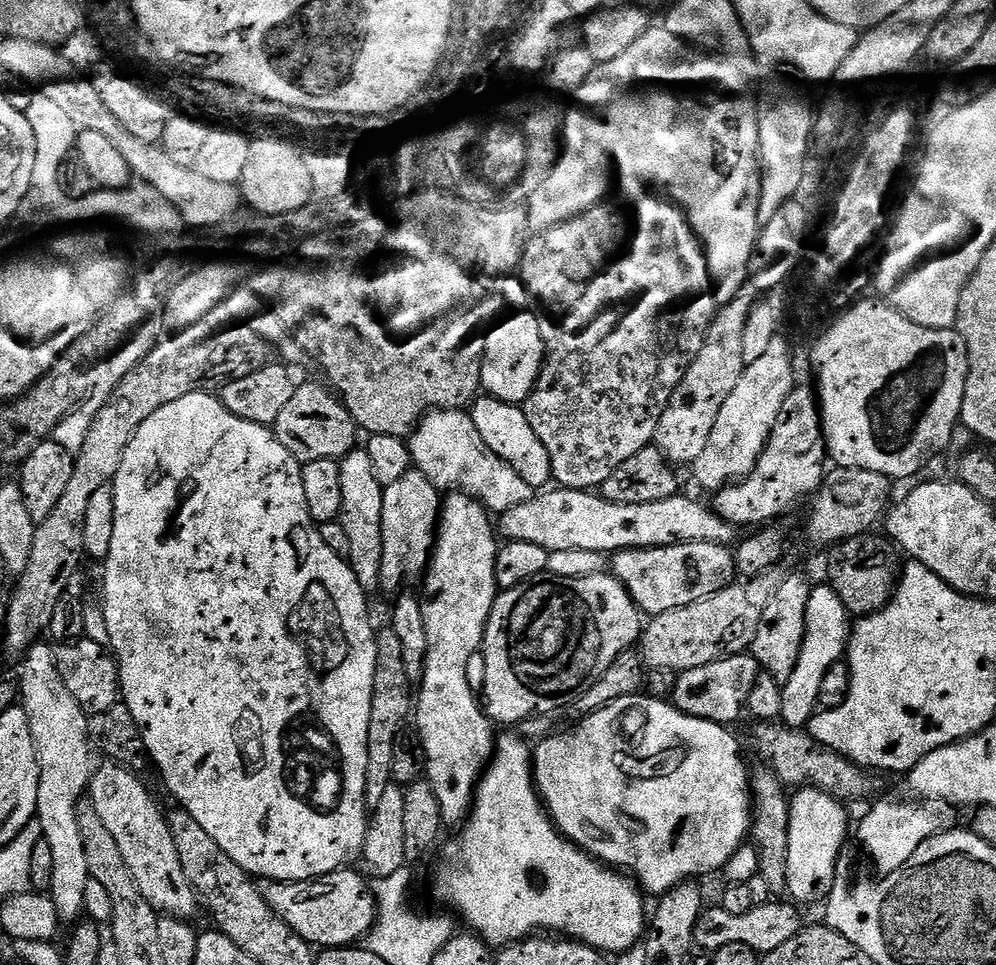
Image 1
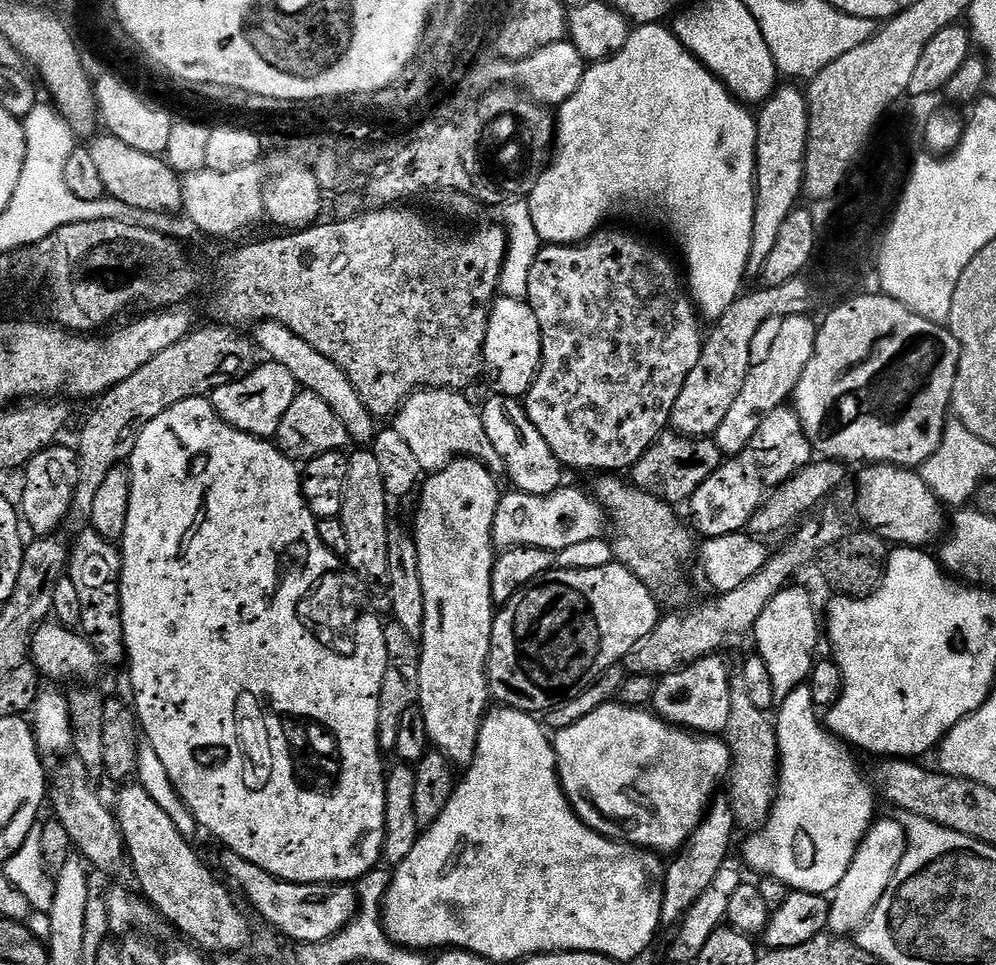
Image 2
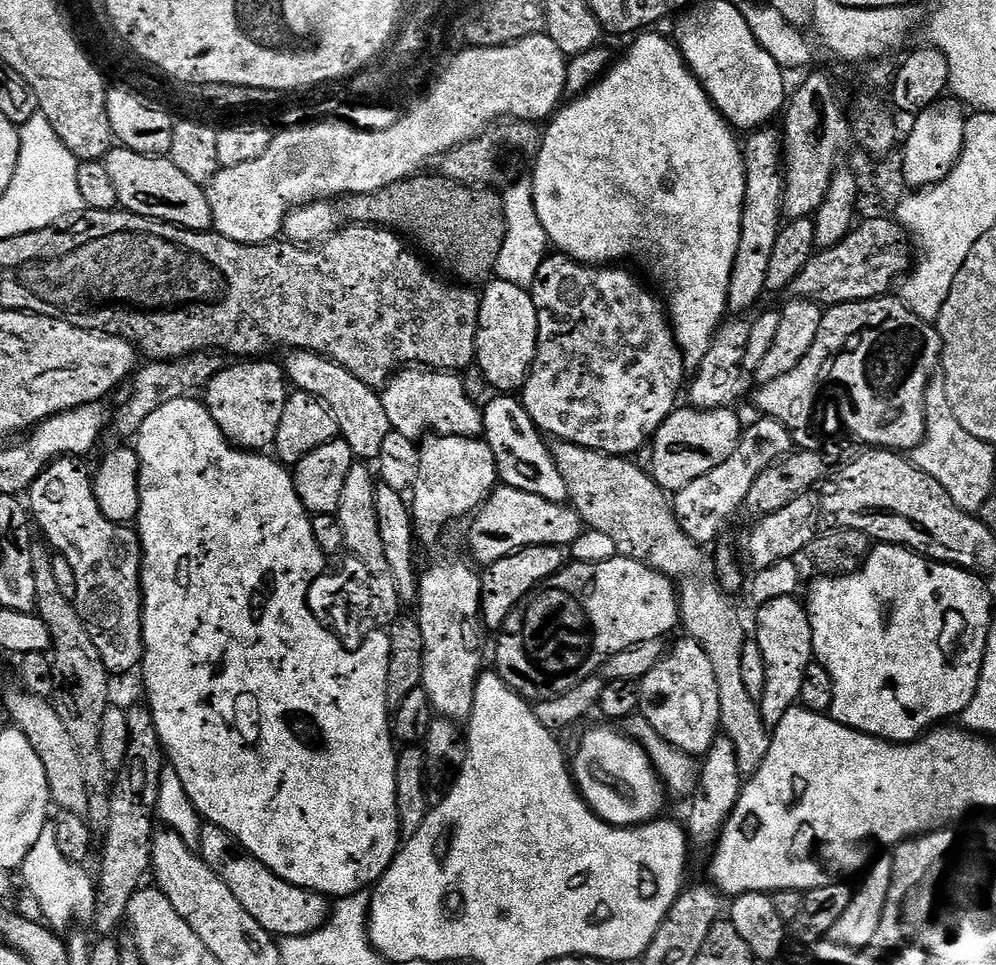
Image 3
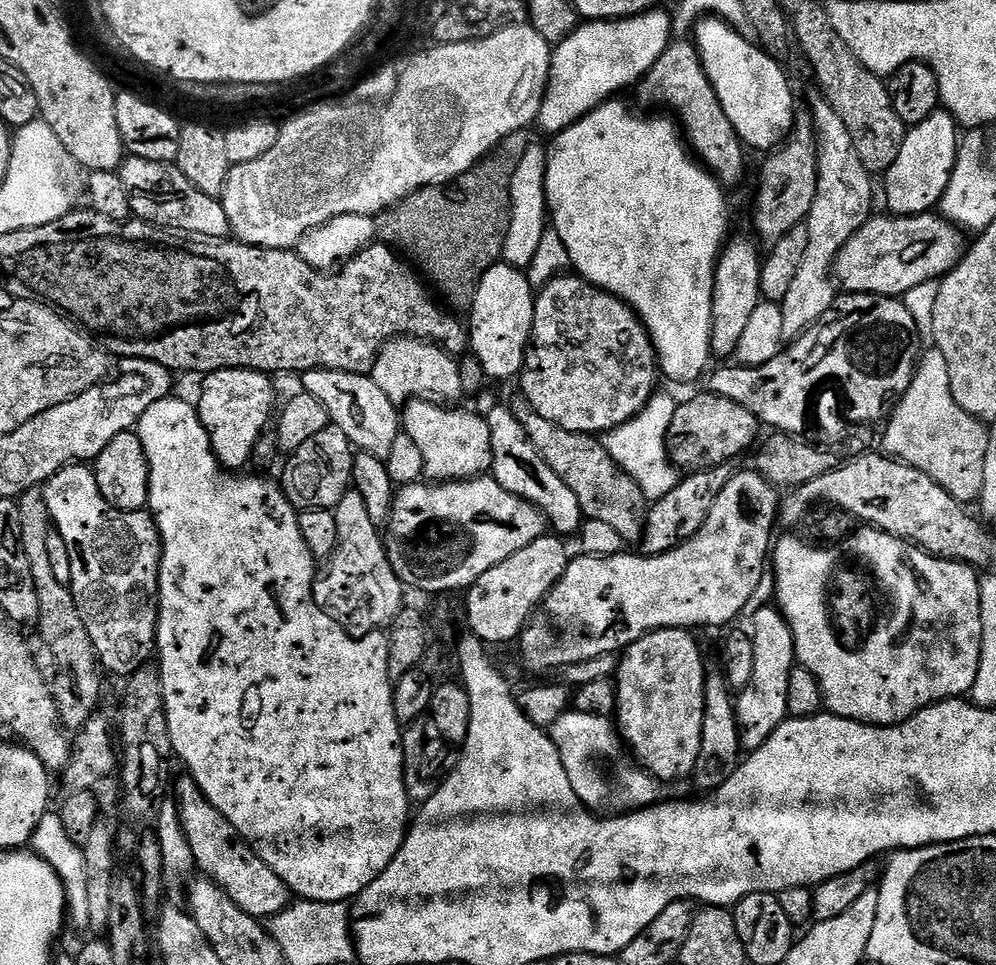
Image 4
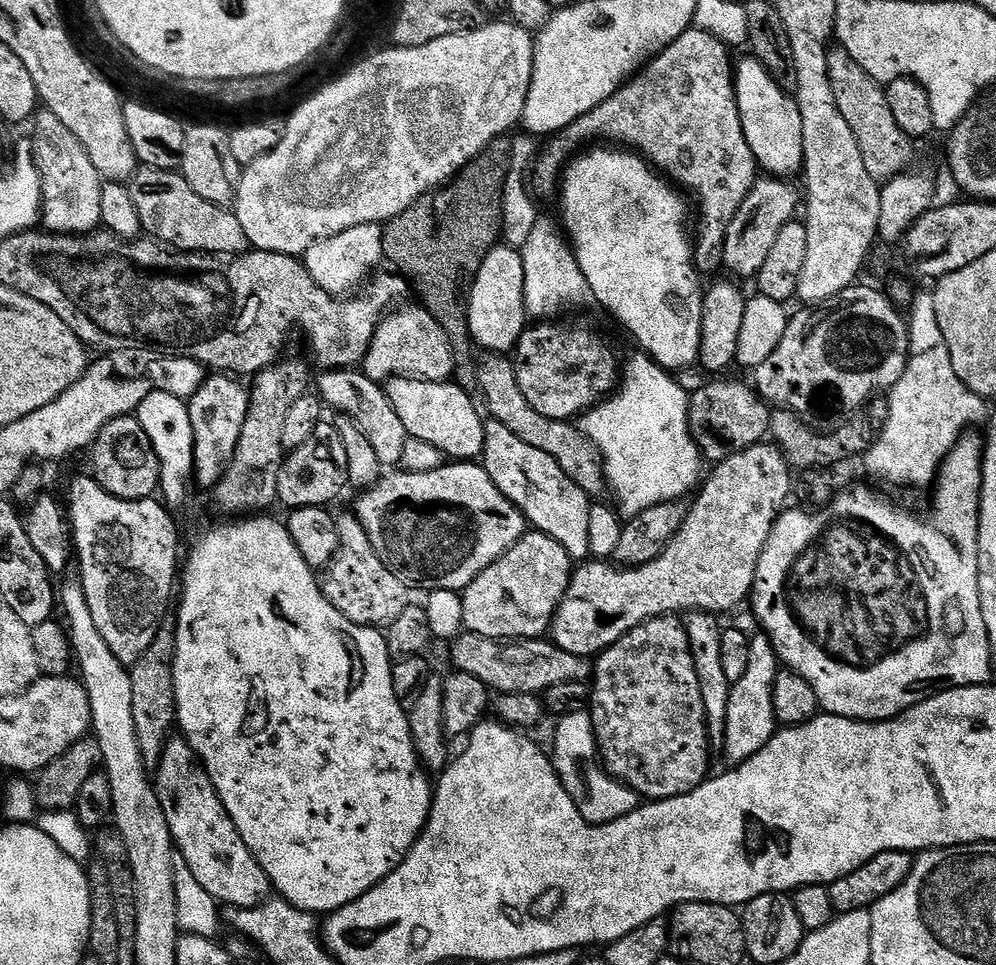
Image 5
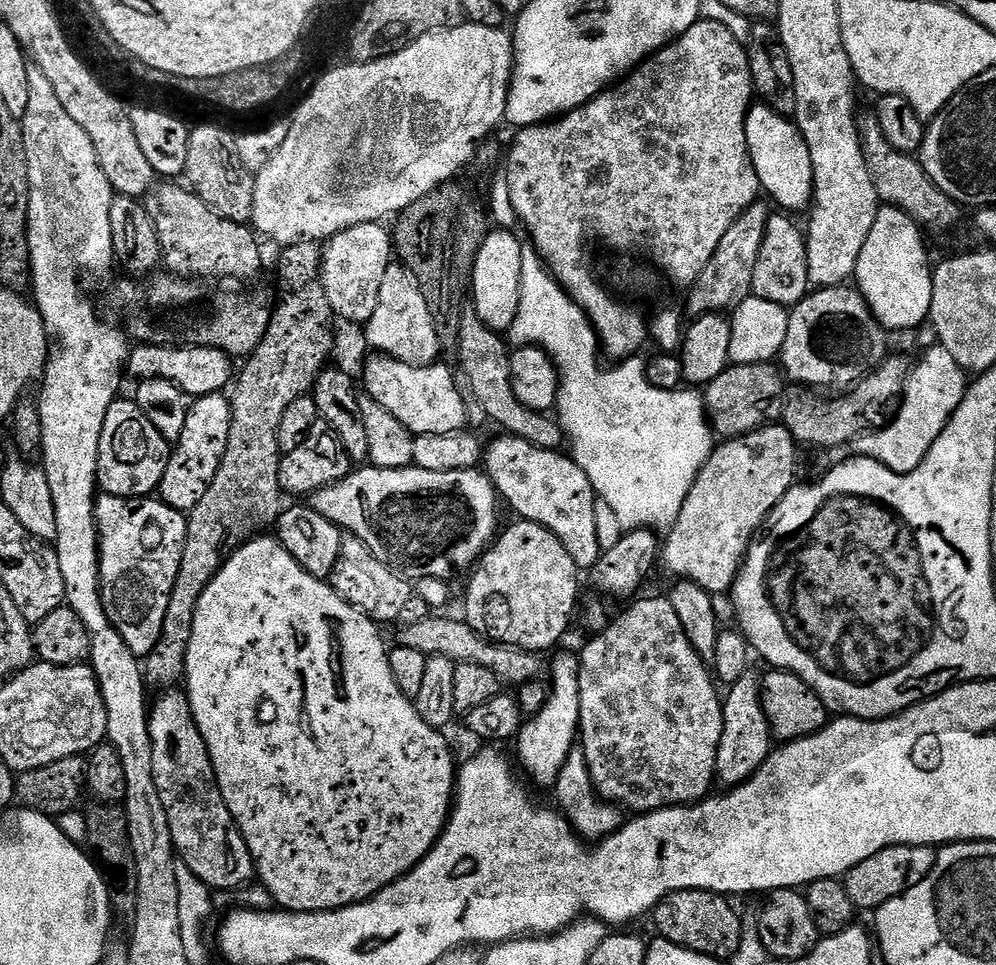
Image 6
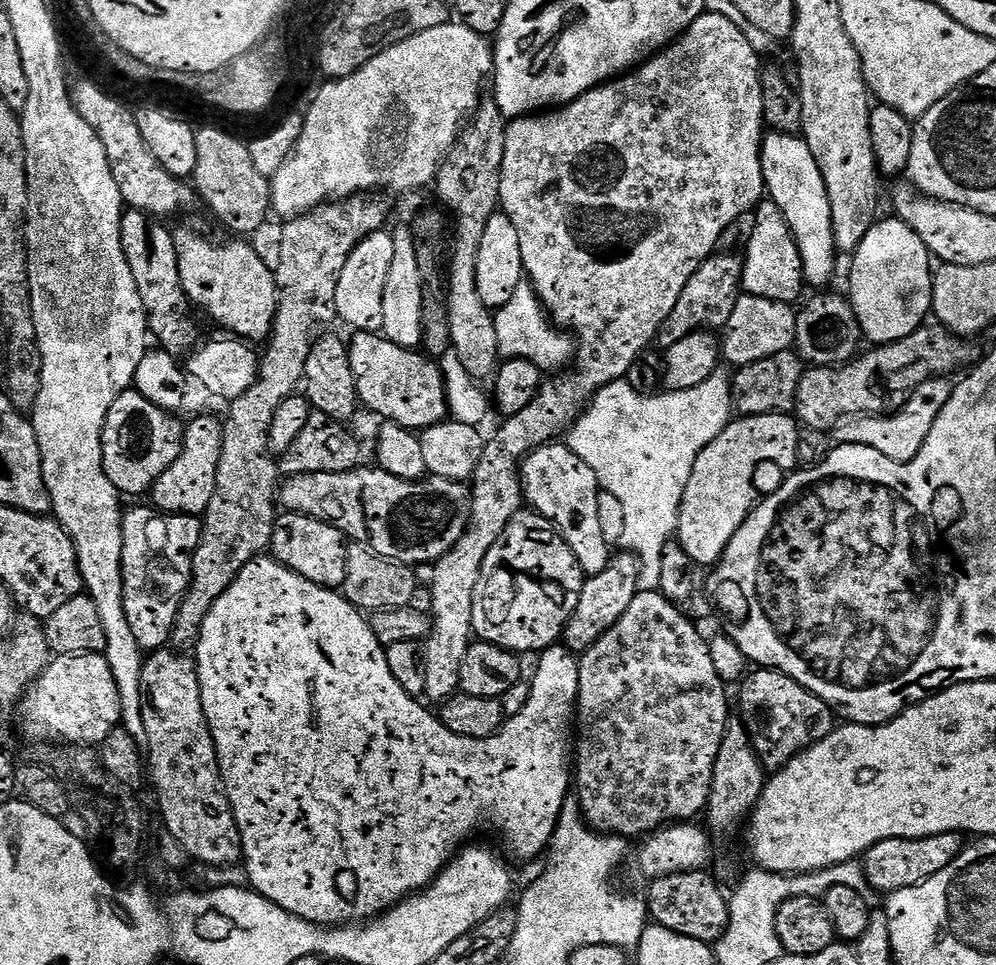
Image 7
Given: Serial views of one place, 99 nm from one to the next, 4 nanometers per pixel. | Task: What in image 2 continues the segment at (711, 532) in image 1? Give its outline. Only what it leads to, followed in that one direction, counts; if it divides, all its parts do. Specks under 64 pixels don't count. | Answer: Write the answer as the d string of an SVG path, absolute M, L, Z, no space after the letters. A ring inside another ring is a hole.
M561 486L545 496L531 496L519 490L508 490L498 502L492 526L492 543L497 549L541 548L550 553L566 550L577 542L601 539L606 532L606 513L588 493Z

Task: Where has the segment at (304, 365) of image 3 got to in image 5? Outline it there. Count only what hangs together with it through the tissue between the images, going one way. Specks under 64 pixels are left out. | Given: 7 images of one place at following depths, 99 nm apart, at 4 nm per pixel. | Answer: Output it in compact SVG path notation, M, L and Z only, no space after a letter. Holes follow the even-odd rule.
M328 370L323 375L318 389L321 401L329 409L340 408L336 410L355 420L362 434L366 434L370 446L374 446L378 453L380 465L388 470L395 469L400 463L409 435L406 426L402 426L402 418L398 418L394 406L390 406L387 391L360 370Z

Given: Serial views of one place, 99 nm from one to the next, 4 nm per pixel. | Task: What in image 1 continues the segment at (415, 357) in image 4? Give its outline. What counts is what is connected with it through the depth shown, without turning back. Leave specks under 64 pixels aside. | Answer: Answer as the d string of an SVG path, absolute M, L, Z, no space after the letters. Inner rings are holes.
M446 408L427 413L416 425L416 431L406 440L415 471L420 472L437 490L459 490L480 501L489 513L503 514L531 500L532 487L478 434L467 411Z

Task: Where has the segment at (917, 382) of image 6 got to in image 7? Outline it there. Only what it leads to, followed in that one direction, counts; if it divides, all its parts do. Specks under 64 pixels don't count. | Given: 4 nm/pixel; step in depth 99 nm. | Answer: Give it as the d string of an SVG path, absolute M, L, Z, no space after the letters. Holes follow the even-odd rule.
M948 378L922 382L922 386L918 386L915 392L905 399L908 401L905 402L901 412L894 413L895 411L893 411L891 414L883 416L849 418L831 429L831 443L836 446L841 444L870 446L874 450L886 454L886 458L890 458L894 462L907 464L922 450L922 446L926 442L926 434L930 434L930 426L934 426L938 414L942 414L942 406L946 406L946 402L950 402L953 387L953 381Z

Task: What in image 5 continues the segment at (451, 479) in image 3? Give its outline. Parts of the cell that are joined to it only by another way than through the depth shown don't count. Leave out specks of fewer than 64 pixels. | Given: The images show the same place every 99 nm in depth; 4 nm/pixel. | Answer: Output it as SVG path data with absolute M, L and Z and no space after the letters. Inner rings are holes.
M393 376L393 377L392 377L392 379L391 379L391 380L389 380L389 381L387 381L387 384L386 384L386 391L387 391L387 393L388 393L388 401L389 401L389 402L390 402L390 406L394 406L394 411L396 411L396 412L397 412L397 414L398 414L398 418L402 418L402 426L406 426L406 430L407 430L407 431L408 431L408 435L409 435L409 436L413 436L413 437L414 437L414 438L422 438L422 442L430 442L430 443L431 443L431 444L433 444L433 445L434 445L434 446L438 446L438 450L439 450L439 451L440 451L440 452L441 452L441 453L442 453L442 454L443 454L443 456L444 456L444 457L445 457L445 458L447 458L447 459L448 459L448 460L449 460L449 461L452 461L452 462L472 462L472 461L475 461L475 460L476 460L476 459L477 459L477 457L479 457L479 456L480 456L480 455L481 455L481 453L483 453L483 450L484 450L484 425L485 425L485 423L486 423L486 420L485 420L485 417L484 417L484 416L483 416L483 415L482 415L482 412L481 412L481 409L480 409L480 408L479 408L479 407L478 407L478 404L477 404L477 408L478 408L478 409L476 409L476 404L475 404L475 402L474 402L474 401L472 401L472 399L473 399L473 397L472 397L472 396L471 396L471 395L469 395L469 393L466 393L466 392L464 392L464 391L462 391L462 390L461 390L461 389L460 389L460 387L458 387L458 386L457 386L457 384L456 384L456 383L454 383L454 382L445 382L445 381L442 381L442 380L415 380L415 379L414 379L414 378L410 378L410 377L409 377L409 376Z

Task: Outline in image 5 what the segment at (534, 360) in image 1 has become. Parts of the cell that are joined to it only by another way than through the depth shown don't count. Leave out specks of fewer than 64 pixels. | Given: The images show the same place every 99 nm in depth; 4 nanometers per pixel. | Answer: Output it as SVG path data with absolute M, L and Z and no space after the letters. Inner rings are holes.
M497 246L486 254L486 262L482 262L482 270L478 270L478 278L470 294L468 307L468 325L472 335L472 343L477 349L488 354L508 354L513 351L518 338L523 334L530 317L524 305L524 271L519 251L509 246Z

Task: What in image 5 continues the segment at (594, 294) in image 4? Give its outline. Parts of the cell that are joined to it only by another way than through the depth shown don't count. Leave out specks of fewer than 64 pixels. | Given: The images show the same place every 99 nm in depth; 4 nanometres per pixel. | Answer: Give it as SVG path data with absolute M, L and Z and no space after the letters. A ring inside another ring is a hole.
M560 322L533 323L518 338L514 349L518 390L538 414L572 422L616 391L622 364L619 359L616 361L611 346L603 344L590 329L580 324L563 328L556 323Z

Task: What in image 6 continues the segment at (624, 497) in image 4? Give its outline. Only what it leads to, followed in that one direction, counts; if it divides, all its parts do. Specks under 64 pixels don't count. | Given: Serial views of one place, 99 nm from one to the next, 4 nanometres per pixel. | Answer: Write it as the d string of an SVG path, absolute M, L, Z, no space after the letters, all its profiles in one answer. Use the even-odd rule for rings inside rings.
M468 310L465 311L463 318L460 320L460 333L458 334L458 346L456 347L456 352L458 353L458 357L460 356L460 368L464 371L464 376L468 379L468 388L467 391L470 393L472 391L472 396L476 399L476 404L478 407L481 408L482 411L485 412L486 415L489 416L490 419L493 420L494 423L497 424L498 427L504 428L500 429L503 430L507 435L510 436L517 436L518 438L522 438L526 442L530 442L534 446L538 446L539 448L551 448L553 450L559 449L561 447L560 443L563 445L565 443L566 437L564 431L560 429L559 423L555 419L549 418L547 415L535 412L534 410L530 410L526 406L522 406L522 402L518 402L518 394L514 394L514 386L512 385L512 375L510 374L510 362L512 361L510 355L510 348L509 345L506 343L504 345L505 337L501 335L501 333L495 332L494 330L490 330L490 326L486 326L482 322L482 318L478 318L478 314L475 310Z

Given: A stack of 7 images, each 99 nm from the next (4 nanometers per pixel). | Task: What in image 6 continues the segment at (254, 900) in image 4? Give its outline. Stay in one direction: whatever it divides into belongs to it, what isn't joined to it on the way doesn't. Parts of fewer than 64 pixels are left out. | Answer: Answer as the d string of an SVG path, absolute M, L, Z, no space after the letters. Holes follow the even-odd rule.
M168 690L160 701L151 705L148 733L152 743L152 773L158 798L166 810L172 835L172 847L177 857L212 890L235 890L253 883L256 864L222 798L214 766L206 750L206 742L194 722L187 695L180 690Z

